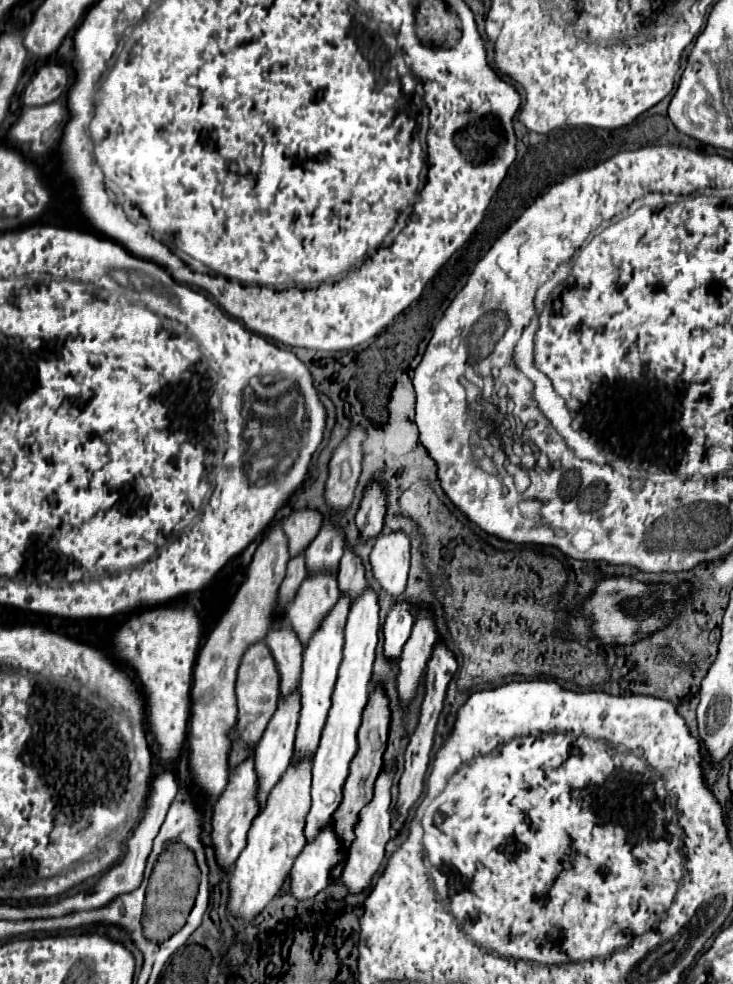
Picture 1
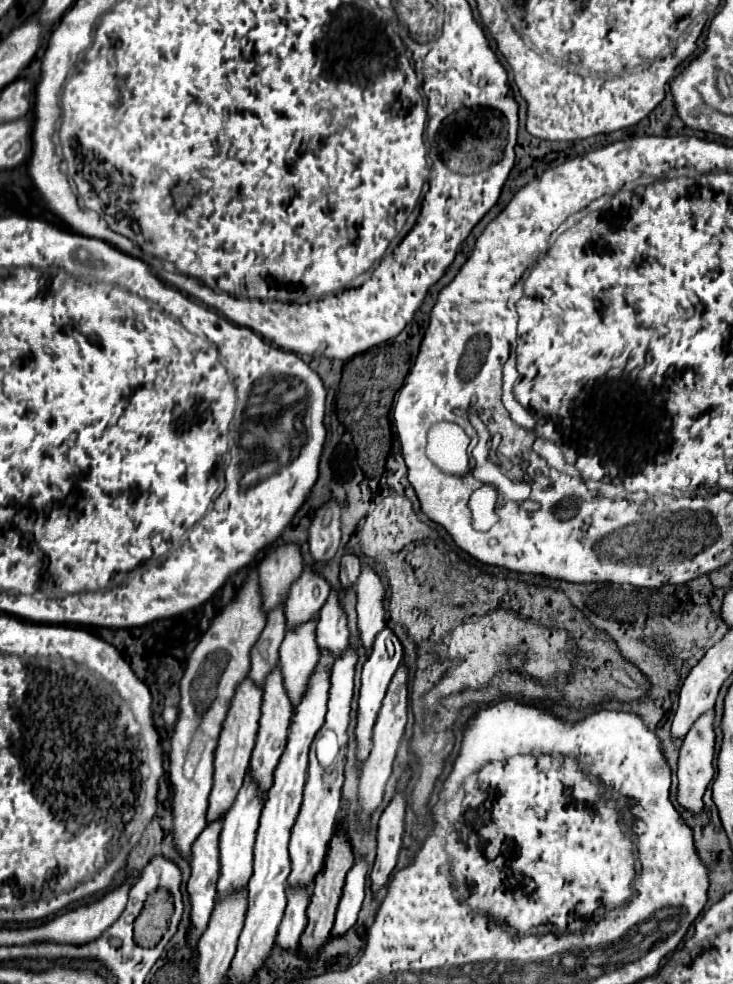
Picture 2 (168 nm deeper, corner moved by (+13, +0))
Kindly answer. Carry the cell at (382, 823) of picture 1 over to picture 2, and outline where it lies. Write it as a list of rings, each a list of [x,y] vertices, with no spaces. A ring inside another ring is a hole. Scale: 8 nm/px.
[[[355,858],[353,868],[347,872],[343,896],[341,896],[335,926],[333,926],[333,936],[343,936],[355,926],[365,898],[365,874],[367,874],[365,862],[361,858]]]

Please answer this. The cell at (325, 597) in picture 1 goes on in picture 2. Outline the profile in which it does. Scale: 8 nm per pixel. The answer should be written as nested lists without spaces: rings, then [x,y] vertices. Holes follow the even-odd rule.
[[[307,622],[297,630],[287,630],[285,640],[281,644],[281,676],[291,700],[293,710],[297,702],[303,700],[303,692],[309,686],[309,676],[319,660],[319,648],[315,642],[317,622]]]

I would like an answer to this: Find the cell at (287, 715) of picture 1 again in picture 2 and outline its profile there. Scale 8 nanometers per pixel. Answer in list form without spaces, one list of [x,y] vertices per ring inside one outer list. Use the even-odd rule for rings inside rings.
[[[249,774],[245,776],[245,784],[229,810],[229,814],[223,820],[223,830],[219,834],[219,864],[221,864],[221,876],[217,880],[217,894],[229,896],[229,892],[243,890],[249,882],[249,876],[253,874],[253,840],[257,836],[257,820],[261,816],[261,800],[259,790],[255,788],[253,780],[249,780]]]

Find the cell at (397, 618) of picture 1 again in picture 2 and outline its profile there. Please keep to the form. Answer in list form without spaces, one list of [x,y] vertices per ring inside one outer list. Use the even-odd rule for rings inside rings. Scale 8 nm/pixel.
[[[385,628],[377,640],[375,640],[375,646],[373,646],[373,652],[371,656],[367,658],[367,662],[363,664],[363,676],[361,676],[361,692],[359,692],[359,708],[357,708],[357,726],[355,726],[355,742],[357,742],[357,766],[361,768],[363,762],[367,760],[369,752],[371,752],[371,738],[373,738],[373,724],[377,722],[377,714],[379,714],[379,708],[381,708],[381,702],[385,698],[385,692],[387,692],[387,686],[393,678],[393,674],[397,672],[399,664],[401,664],[401,658],[403,658],[403,648],[397,640],[397,636],[393,634],[391,628]]]

